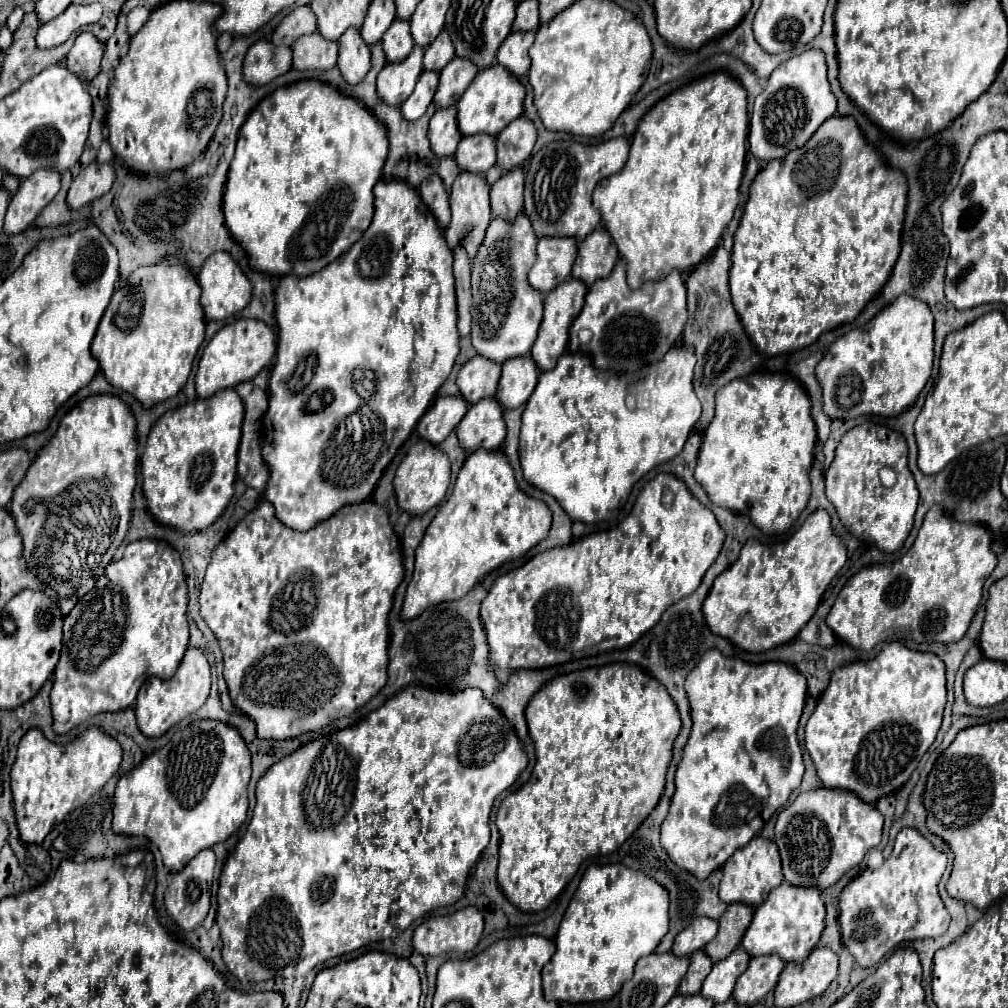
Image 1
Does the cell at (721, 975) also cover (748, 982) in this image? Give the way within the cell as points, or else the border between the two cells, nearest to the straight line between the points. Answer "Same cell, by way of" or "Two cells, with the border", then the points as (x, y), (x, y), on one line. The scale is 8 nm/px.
Two cells, with the border (732, 998), (733, 989), (735, 988), (737, 979), (747, 970), (750, 958)

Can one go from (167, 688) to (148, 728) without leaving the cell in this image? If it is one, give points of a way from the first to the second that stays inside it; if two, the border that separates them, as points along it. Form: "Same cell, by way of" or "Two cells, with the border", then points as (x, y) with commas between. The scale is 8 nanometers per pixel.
Same cell, by way of (151, 702), (159, 718)

